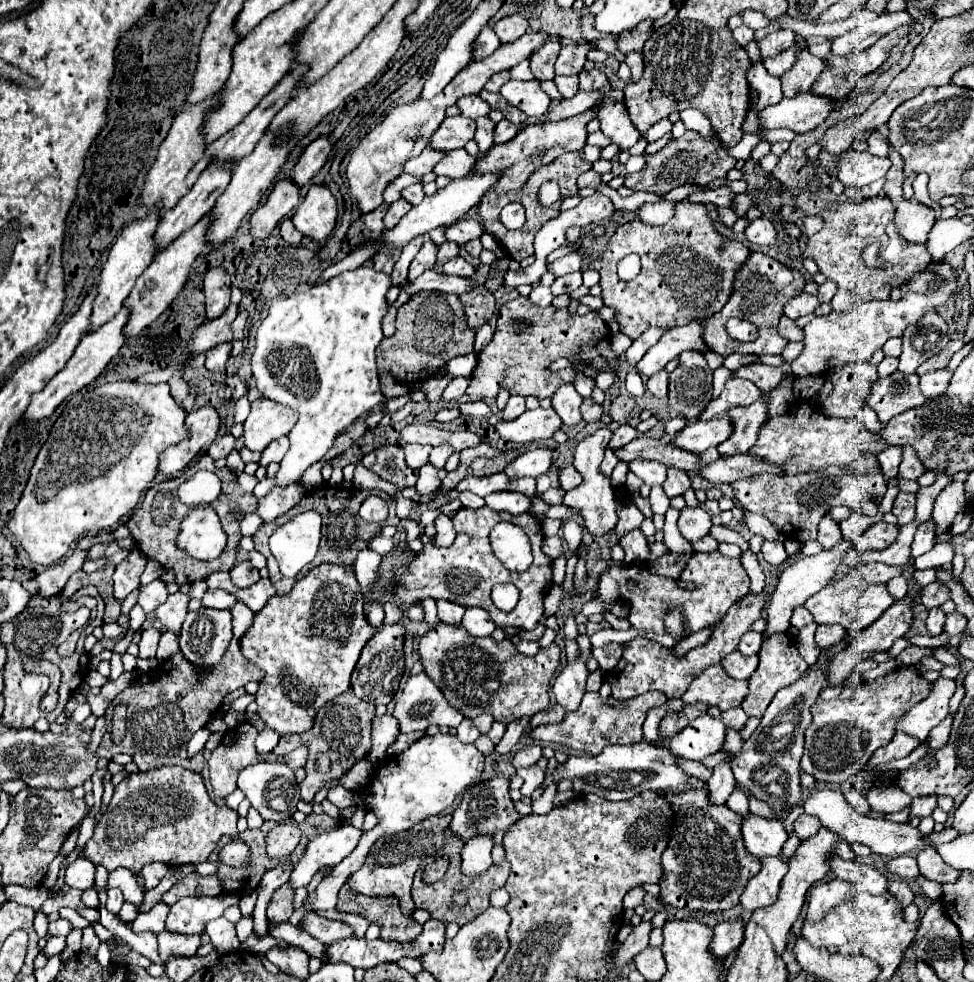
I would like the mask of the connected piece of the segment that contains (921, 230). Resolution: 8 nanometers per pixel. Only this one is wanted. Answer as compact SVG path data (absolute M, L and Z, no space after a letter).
M902 200L896 206L896 228L912 244L926 244L926 238L936 222L936 212L916 200Z

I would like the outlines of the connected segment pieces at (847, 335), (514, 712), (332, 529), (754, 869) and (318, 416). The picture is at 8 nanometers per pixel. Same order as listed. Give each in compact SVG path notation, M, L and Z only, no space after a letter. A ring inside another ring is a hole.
M938 262L930 264L926 272L916 274L904 290L902 300L872 300L872 302L854 302L844 312L830 312L822 318L814 318L808 326L804 326L804 350L792 362L794 376L812 376L826 374L828 370L848 364L870 360L870 356L884 346L884 342L892 336L900 336L908 324L918 322L926 312L944 304L952 292L958 288L956 276L948 264Z
M438 622L420 640L420 660L424 672L442 690L446 700L466 718L492 714L494 720L510 724L520 716L534 716L550 706L548 684L558 670L560 648L552 642L548 648L538 650L536 656L524 656L510 638L502 642L494 638L472 638L462 626Z
M318 488L318 490L312 490L306 494L306 498L302 500L302 510L316 510L320 516L322 516L322 538L320 538L320 546L318 546L318 554L314 558L314 562L310 562L308 566L304 566L304 570L296 576L296 578L284 578L278 570L278 562L271 554L268 540L273 534L274 530L277 528L275 522L266 522L260 526L260 530L254 534L254 544L256 544L256 550L262 552L267 559L268 570L270 570L270 580L272 584L276 586L276 594L288 594L292 590L292 586L296 584L298 578L302 578L306 572L310 572L312 568L324 564L324 562L330 562L330 564L344 564L344 566L354 566L354 560L356 560L356 554L360 550L366 550L370 540L374 536L378 536L382 532L384 526L380 524L370 524L370 522L364 522L360 516L358 516L358 508L360 504L364 502L366 494L370 494L370 490L358 490L358 488ZM312 504L312 506L310 506ZM269 560L274 560L274 562L269 562Z
M706 788L682 794L662 794L676 812L674 834L662 854L664 878L660 882L660 890L664 904L692 912L722 912L734 908L740 902L740 894L748 880L760 870L760 860L752 858L752 854L744 850L744 842L740 838L742 818L726 806L714 806L708 800Z
M360 266L352 272L316 284L306 292L294 294L284 300L274 300L266 320L260 324L256 334L256 352L252 356L252 374L256 388L274 402L286 404L298 412L298 422L290 430L290 450L280 460L280 468L274 478L264 478L256 484L254 496L264 498L276 486L288 486L298 482L308 466L322 460L334 444L334 438L346 430L358 416L386 402L378 384L376 348L382 342L380 322L388 310L386 292L390 290L390 276L376 272L374 268Z

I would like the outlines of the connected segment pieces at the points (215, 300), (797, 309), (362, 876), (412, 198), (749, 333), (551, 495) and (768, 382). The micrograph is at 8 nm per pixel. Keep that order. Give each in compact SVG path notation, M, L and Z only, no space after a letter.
M212 268L204 276L206 318L218 318L230 304L230 276L222 268Z
M798 294L796 298L792 298L792 302L788 302L788 306L784 308L784 314L792 320L796 320L798 316L806 316L812 314L818 308L818 298L812 294Z
M438 814L438 816L426 818L424 822L420 822L420 826L412 826L400 834L378 838L372 850L368 852L364 866L356 870L356 874L350 874L348 878L350 890L364 896L394 896L398 898L404 914L408 914L410 918L414 912L414 902L410 896L412 878L418 866L422 864L422 860L426 860L428 856L434 856L444 846L444 828L450 824L450 820L452 820L452 814Z
M414 184L414 186L408 186L402 190L402 198L408 200L412 206L420 204L420 200L424 198L424 190L422 190L422 184Z
M730 320L728 334L732 334L732 338L738 338L740 342L750 342L756 338L756 326L744 320Z
M559 487L557 488L548 488L546 492L536 492L536 498L540 498L540 500L544 500L546 504L550 504L550 506L554 506L554 504L560 504L562 502L562 498L564 498L564 490L560 490Z
M750 364L734 372L738 378L748 378L754 382L762 392L768 392L772 388L778 388L780 382L788 376L786 368L774 368L774 366L764 366L764 364Z

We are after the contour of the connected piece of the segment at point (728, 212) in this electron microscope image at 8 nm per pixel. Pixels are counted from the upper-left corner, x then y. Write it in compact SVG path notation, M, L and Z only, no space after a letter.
M718 206L718 218L720 218L720 222L722 222L724 226L732 228L734 222L736 222L740 216L738 216L732 208L722 208L722 206Z

